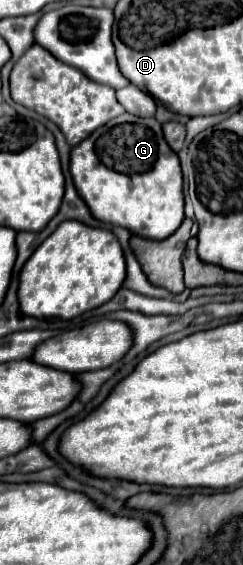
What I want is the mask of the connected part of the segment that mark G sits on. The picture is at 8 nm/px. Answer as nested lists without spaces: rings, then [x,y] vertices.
[[[122,114],[98,128],[72,148],[70,174],[96,220],[122,226],[140,238],[164,240],[184,218],[180,162],[154,118]]]

